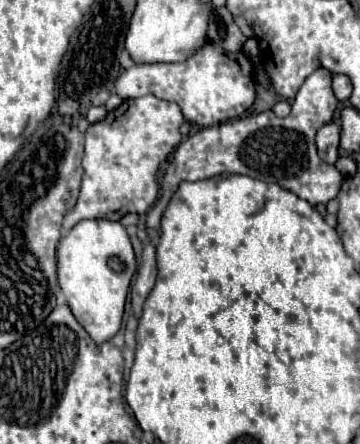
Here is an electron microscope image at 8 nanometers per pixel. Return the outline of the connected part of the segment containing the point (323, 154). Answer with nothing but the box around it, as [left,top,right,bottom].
[316,122,340,164]

